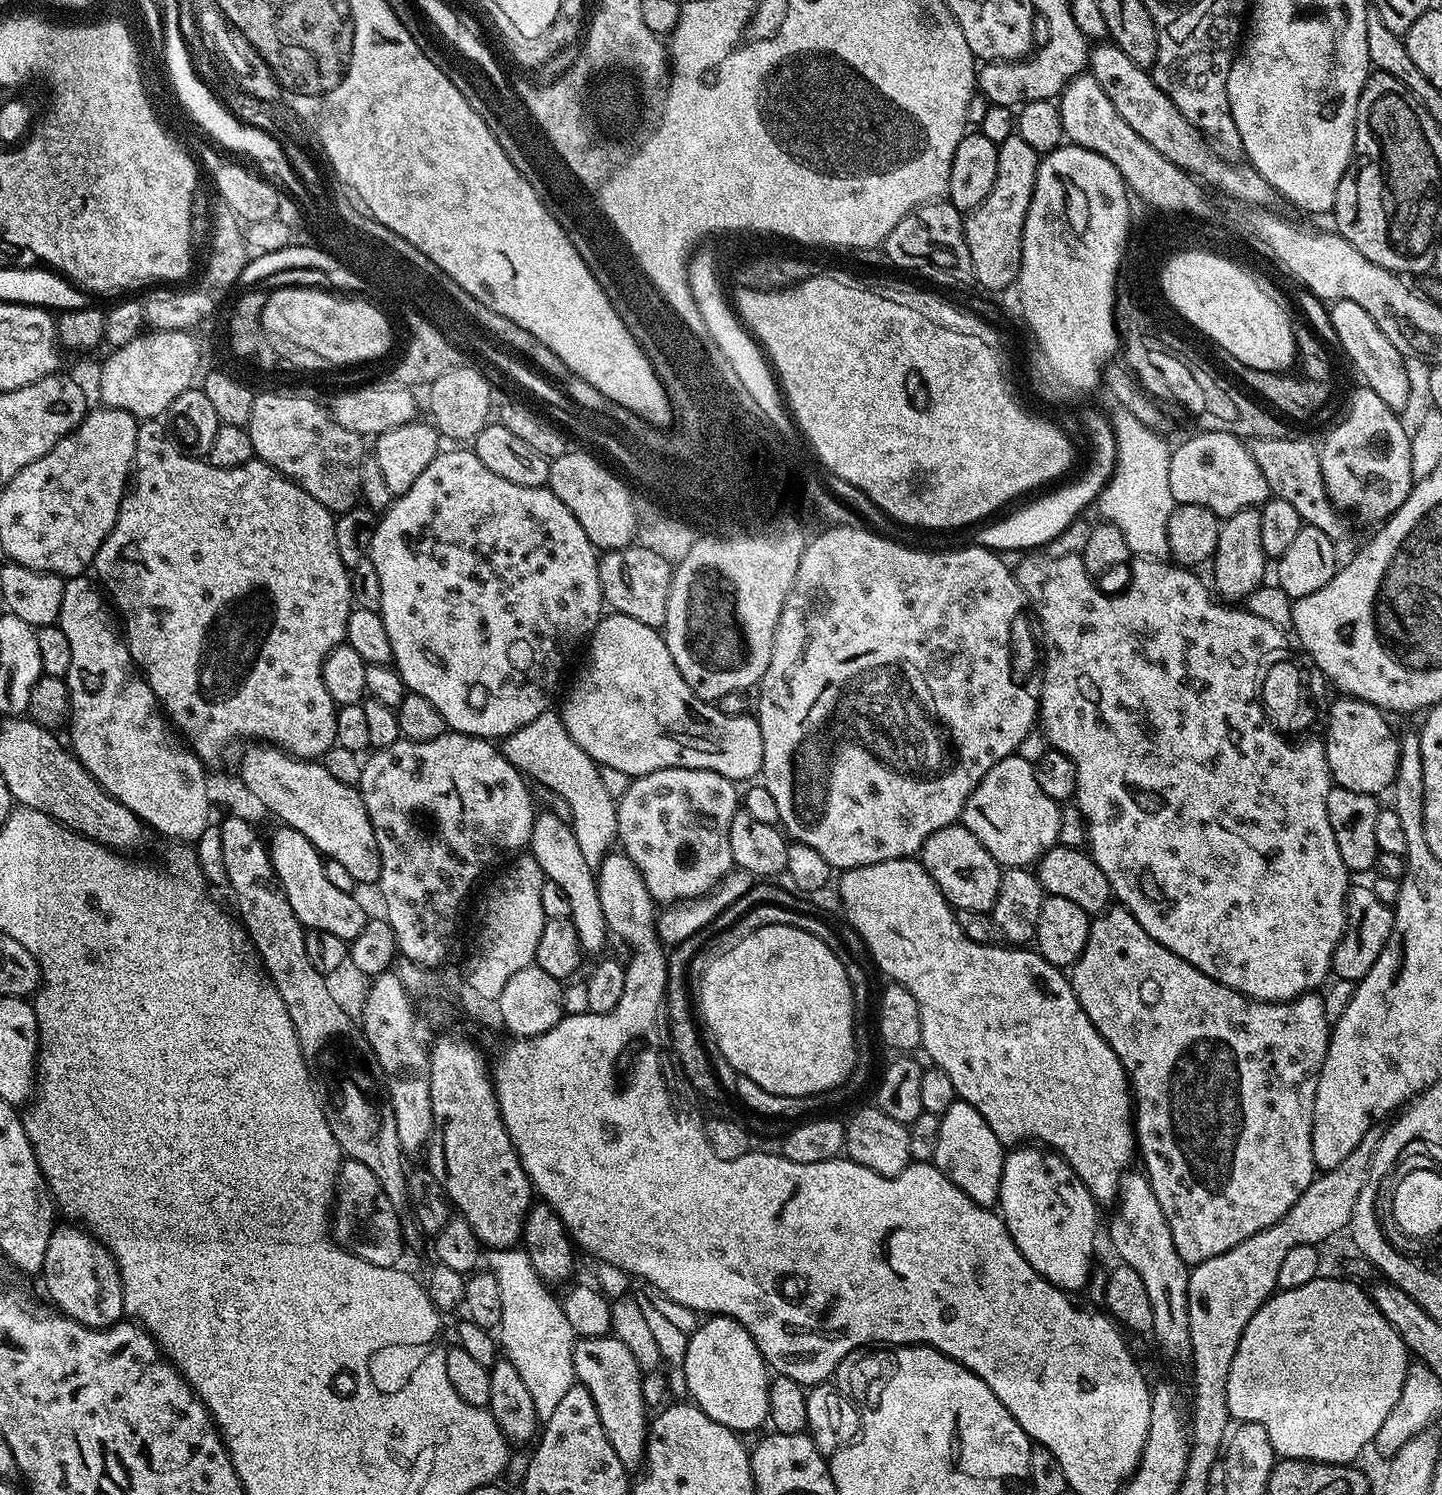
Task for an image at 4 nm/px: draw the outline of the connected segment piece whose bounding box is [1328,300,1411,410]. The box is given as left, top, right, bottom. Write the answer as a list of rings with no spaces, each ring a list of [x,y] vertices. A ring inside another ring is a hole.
[[[1338,300],[1331,308],[1328,320],[1332,323],[1332,332],[1336,335],[1341,350],[1348,355],[1349,362],[1360,371],[1360,376],[1364,379],[1361,381],[1372,388],[1374,394],[1378,394],[1378,398],[1386,402],[1386,406],[1394,410],[1407,407],[1411,380],[1410,368],[1404,365],[1407,364],[1406,357],[1396,349],[1394,342],[1390,342],[1390,338],[1386,338],[1386,334],[1382,334],[1382,330],[1378,330],[1378,326],[1374,326],[1374,318],[1370,318],[1370,314],[1366,314],[1366,310],[1358,306],[1358,302]]]

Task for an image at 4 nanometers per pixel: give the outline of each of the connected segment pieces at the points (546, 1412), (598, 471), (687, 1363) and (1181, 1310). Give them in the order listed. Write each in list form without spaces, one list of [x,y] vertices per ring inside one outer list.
[[[521,1247],[489,1249],[486,1254],[486,1264],[501,1287],[502,1322],[498,1329],[499,1345],[505,1357],[518,1370],[522,1382],[526,1385],[526,1390],[530,1391],[537,1417],[541,1421],[548,1420],[554,1414],[555,1407],[559,1405],[563,1395],[570,1390],[570,1386],[576,1383],[576,1371],[573,1366],[575,1332],[566,1319],[563,1305],[558,1298],[557,1300],[554,1298],[551,1293],[553,1291],[532,1268],[532,1262],[527,1252]]]
[[[569,450],[551,461],[547,487],[578,518],[578,526],[586,530],[586,538],[590,538],[597,550],[626,548],[635,541],[632,539],[636,536],[638,515],[629,485],[616,472],[603,468],[590,453]]]
[[[708,1316],[705,1321],[705,1324],[702,1325],[696,1333],[692,1332],[688,1337],[688,1349],[685,1354],[684,1366],[689,1397],[691,1397],[703,1412],[710,1414],[710,1418],[714,1418],[714,1422],[722,1422],[722,1426],[726,1426],[731,1432],[745,1434],[744,1432],[752,1432],[755,1428],[762,1427],[763,1424],[767,1425],[769,1423],[768,1411],[770,1410],[770,1390],[768,1389],[770,1383],[770,1369],[768,1363],[762,1358],[758,1346],[754,1346],[754,1338],[750,1338],[746,1326],[742,1326],[738,1321],[729,1316]]]
[[[1129,1170],[1120,1177],[1120,1194],[1115,1201],[1116,1213],[1108,1224],[1108,1240],[1117,1252],[1119,1263],[1128,1264],[1146,1285],[1150,1298],[1150,1310],[1154,1310],[1151,1335],[1156,1336],[1160,1352],[1168,1360],[1191,1361],[1190,1318],[1188,1317],[1188,1273],[1189,1265],[1178,1258],[1174,1250],[1174,1238],[1170,1238],[1170,1226],[1158,1198],[1154,1198],[1152,1187],[1143,1171]]]

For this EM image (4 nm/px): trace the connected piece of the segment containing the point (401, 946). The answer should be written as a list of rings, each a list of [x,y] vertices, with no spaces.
[[[447,730],[440,737],[430,738],[429,741],[412,741],[405,738],[395,740],[390,746],[375,749],[368,758],[364,769],[360,772],[358,787],[362,802],[366,806],[366,814],[370,818],[370,826],[374,826],[374,838],[378,842],[378,850],[382,858],[382,874],[378,881],[380,896],[384,899],[384,911],[382,912],[393,930],[399,955],[404,955],[405,961],[420,965],[421,969],[436,970],[452,952],[452,943],[456,940],[456,923],[460,920],[460,907],[463,906],[468,891],[475,886],[476,879],[499,856],[504,856],[507,852],[519,853],[531,845],[538,808],[532,805],[532,792],[528,789],[530,784],[524,773],[516,769],[504,757],[503,751],[491,740],[480,740],[476,736],[467,736],[461,732]]]

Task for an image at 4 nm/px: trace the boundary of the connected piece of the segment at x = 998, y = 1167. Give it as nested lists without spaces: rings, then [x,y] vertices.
[[[957,1098],[942,1113],[938,1126],[938,1150],[934,1150],[931,1163],[936,1165],[958,1190],[962,1190],[974,1202],[992,1206],[1000,1199],[1000,1183],[1002,1182],[1002,1166],[1006,1155],[1005,1145],[986,1126],[986,1118],[974,1110],[965,1100]]]

